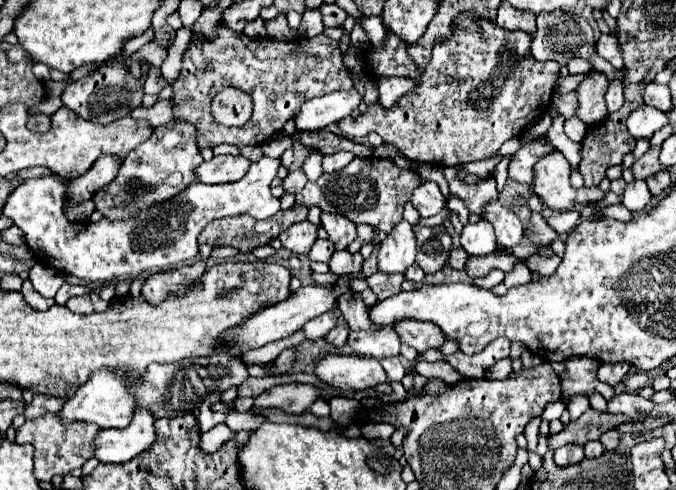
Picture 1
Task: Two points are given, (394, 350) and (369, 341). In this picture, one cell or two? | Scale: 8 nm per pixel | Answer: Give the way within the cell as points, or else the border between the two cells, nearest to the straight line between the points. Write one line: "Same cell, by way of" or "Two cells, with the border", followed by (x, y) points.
Same cell, by way of (383, 340)

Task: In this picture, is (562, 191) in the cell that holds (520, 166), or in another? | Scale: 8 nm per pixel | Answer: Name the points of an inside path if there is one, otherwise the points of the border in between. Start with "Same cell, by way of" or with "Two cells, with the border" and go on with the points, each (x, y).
Two cells, with the border (533, 184), (535, 176), (534, 168), (536, 167), (537, 161), (540, 161), (544, 156), (547, 156), (548, 154), (552, 154), (553, 151), (557, 151)

